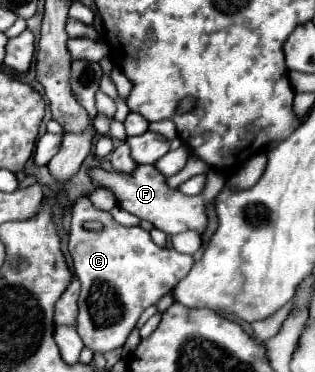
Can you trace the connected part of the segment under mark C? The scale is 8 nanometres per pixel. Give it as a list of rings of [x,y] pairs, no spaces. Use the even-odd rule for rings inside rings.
[[[79,196],[73,204],[73,220],[71,220],[71,230],[69,230],[69,254],[73,258],[73,274],[81,282],[81,294],[79,294],[79,326],[77,332],[81,340],[85,342],[87,348],[93,352],[109,352],[115,348],[121,348],[129,336],[129,332],[137,326],[139,316],[147,306],[153,306],[159,302],[159,298],[167,292],[171,292],[177,282],[189,274],[193,266],[193,258],[189,254],[179,254],[177,250],[171,248],[159,248],[153,244],[149,232],[143,228],[127,228],[121,226],[119,222],[113,220],[109,212],[103,212],[91,204],[87,196]],[[87,220],[101,220],[103,222],[103,232],[91,232],[85,230]]]

